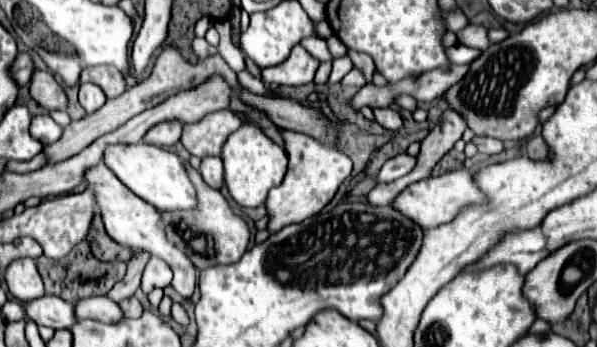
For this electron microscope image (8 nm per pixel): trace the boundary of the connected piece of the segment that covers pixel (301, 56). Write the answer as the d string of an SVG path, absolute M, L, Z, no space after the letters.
M297 44L285 62L261 70L261 80L267 86L301 86L313 82L317 66L319 62L309 58L305 48Z

